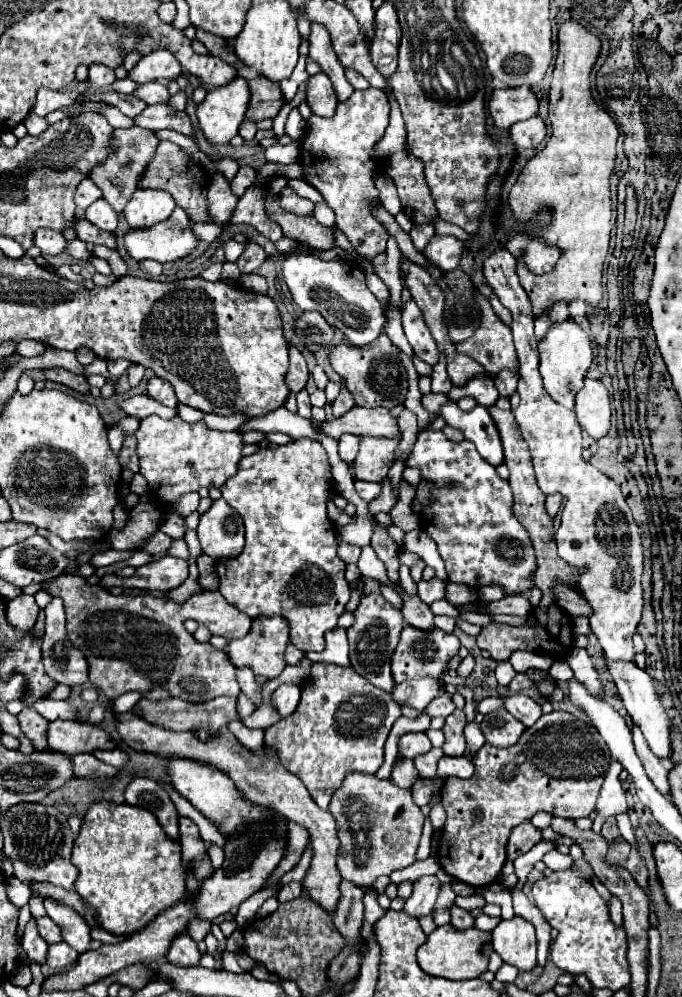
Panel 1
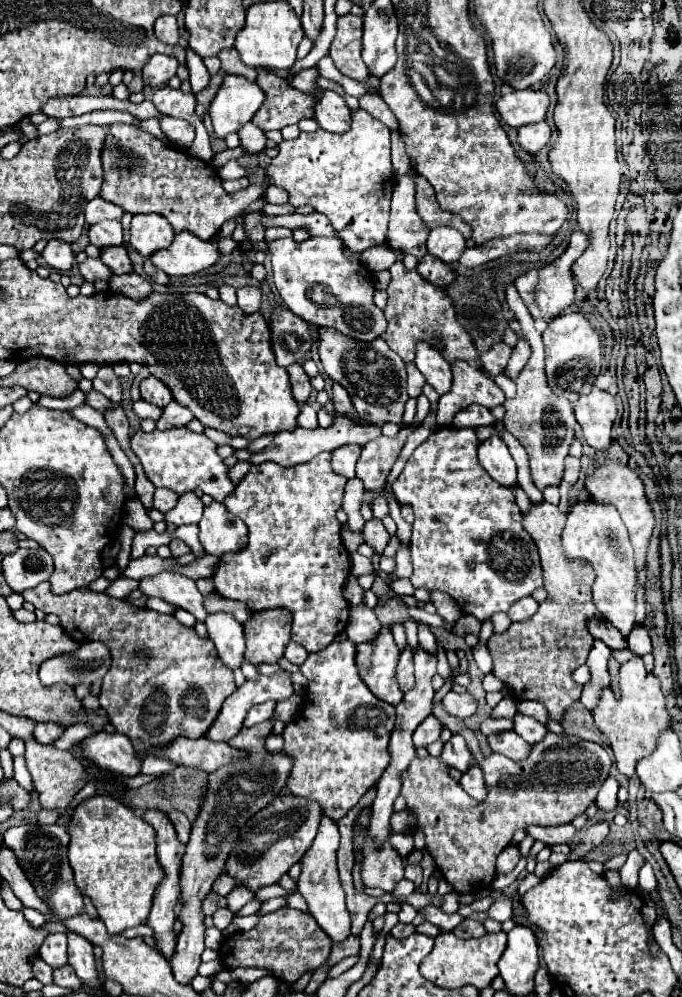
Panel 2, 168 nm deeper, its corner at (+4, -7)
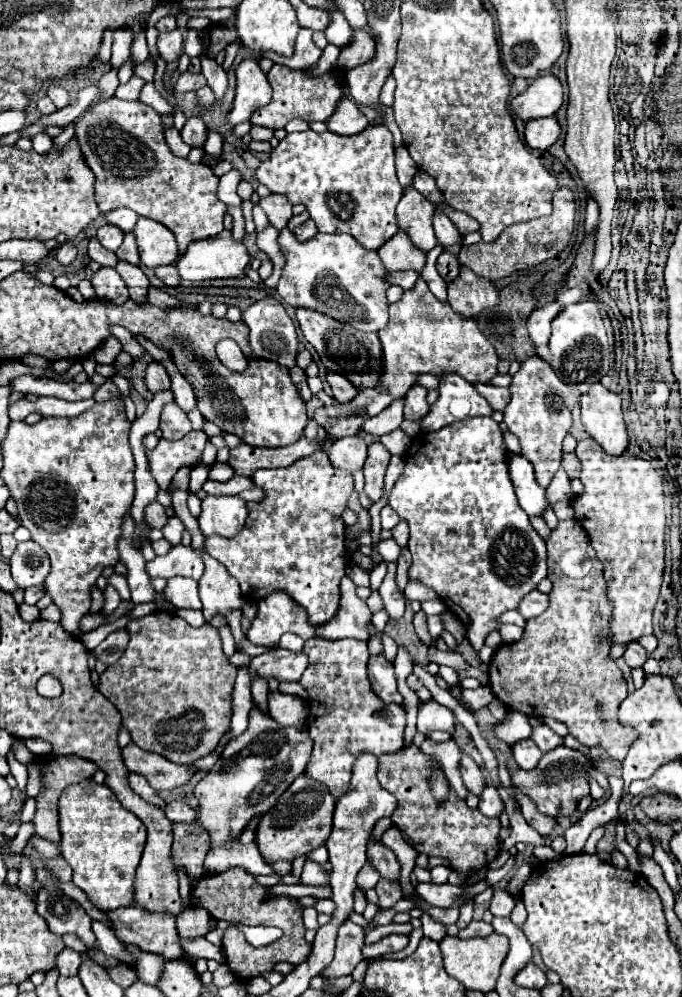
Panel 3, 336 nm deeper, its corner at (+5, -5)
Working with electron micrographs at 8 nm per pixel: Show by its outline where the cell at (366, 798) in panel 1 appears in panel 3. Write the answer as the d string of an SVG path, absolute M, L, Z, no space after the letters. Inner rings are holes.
M379 879L379 883L377 883L375 889L377 889L377 895L379 895L379 903L377 903L379 911L391 909L403 897L401 887L395 885L395 883L391 883L391 881L387 881L387 879Z

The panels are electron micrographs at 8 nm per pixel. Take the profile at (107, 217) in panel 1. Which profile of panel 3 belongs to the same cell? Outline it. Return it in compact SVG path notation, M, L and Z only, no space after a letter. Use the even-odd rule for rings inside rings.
M105 225L105 227L101 227L99 231L97 231L97 239L101 241L101 245L103 247L107 247L109 251L117 251L119 249L119 245L123 243L123 231L119 229L119 227L115 227L115 225Z

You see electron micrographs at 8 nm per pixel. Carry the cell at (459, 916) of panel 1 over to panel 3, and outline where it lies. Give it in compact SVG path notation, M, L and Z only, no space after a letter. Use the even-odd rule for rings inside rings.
M471 921L463 931L459 931L461 939L469 939L469 937L487 937L493 933L493 927L485 921Z

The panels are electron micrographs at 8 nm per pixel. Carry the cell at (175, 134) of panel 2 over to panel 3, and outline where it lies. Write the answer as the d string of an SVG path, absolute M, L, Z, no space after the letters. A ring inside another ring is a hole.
M193 117L193 119L189 119L187 125L183 127L181 137L183 137L183 141L185 141L187 145L201 149L201 147L205 145L205 141L207 141L207 127L203 125L201 119Z

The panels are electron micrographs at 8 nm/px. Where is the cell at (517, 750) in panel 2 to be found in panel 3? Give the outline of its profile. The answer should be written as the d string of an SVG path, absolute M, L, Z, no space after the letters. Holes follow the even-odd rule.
M531 739L519 741L511 749L513 749L513 757L515 757L515 761L519 763L521 769L535 769L535 765L539 763L539 757L543 757L539 747Z

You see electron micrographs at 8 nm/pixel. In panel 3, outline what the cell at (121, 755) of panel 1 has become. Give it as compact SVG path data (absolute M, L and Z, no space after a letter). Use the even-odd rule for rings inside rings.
M241 611L231 613L231 617L229 617L229 627L231 627L231 633L233 633L233 637L235 637L237 643L245 639L245 637L243 637L243 631L241 631Z

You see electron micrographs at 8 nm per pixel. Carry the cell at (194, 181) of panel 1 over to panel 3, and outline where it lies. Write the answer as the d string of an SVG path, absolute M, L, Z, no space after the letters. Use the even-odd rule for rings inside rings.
M113 97L95 103L91 113L75 119L73 125L73 139L95 175L95 201L101 213L129 207L141 217L159 221L173 231L181 253L191 241L221 233L227 207L215 195L219 179L209 165L189 163L171 153L157 111L137 101Z

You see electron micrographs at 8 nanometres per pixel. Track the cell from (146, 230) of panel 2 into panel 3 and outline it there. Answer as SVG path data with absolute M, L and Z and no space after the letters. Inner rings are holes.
M141 217L135 227L135 239L139 247L141 263L149 269L161 265L173 265L179 257L175 235L161 223Z

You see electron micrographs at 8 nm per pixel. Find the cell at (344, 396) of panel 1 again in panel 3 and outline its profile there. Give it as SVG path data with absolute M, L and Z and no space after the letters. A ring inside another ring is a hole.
M327 371L327 383L331 385L333 397L339 403L347 403L347 401L351 401L357 395L355 385L351 385L351 381L347 381L343 375L339 375L335 371Z

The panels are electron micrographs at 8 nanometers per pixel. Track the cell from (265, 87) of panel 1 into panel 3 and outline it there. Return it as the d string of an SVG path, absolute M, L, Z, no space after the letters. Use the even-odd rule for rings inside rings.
M273 65L273 69L267 73L269 83L273 87L273 99L269 105L261 107L251 115L253 125L269 127L269 129L283 129L291 119L299 117L307 123L311 121L327 121L333 111L337 109L339 101L343 99L343 71L333 69L325 75L313 77L307 71L293 71L285 65Z

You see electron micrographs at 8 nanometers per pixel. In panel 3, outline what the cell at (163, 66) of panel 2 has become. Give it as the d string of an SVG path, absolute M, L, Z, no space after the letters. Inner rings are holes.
M171 31L171 33L163 33L159 35L159 41L157 41L157 49L159 49L159 55L171 63L175 59L179 59L181 51L183 51L183 35L181 31Z

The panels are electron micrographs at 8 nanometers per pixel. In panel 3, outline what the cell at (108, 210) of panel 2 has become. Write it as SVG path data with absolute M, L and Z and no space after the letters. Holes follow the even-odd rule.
M115 209L115 211L107 213L105 217L107 217L107 221L109 221L111 225L121 227L125 233L127 233L127 231L133 231L133 227L135 227L135 223L137 223L137 219L139 219L139 215L137 215L137 213L131 213L131 209Z

